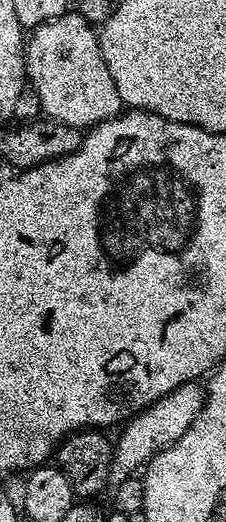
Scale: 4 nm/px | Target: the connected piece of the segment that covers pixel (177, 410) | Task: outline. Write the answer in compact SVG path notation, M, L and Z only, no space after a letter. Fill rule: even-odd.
M188 382L175 388L167 396L163 396L146 410L141 410L124 423L122 432L115 438L113 448L113 474L117 476L133 476L138 473L161 450L166 450L197 419L205 404L205 391L197 382Z

